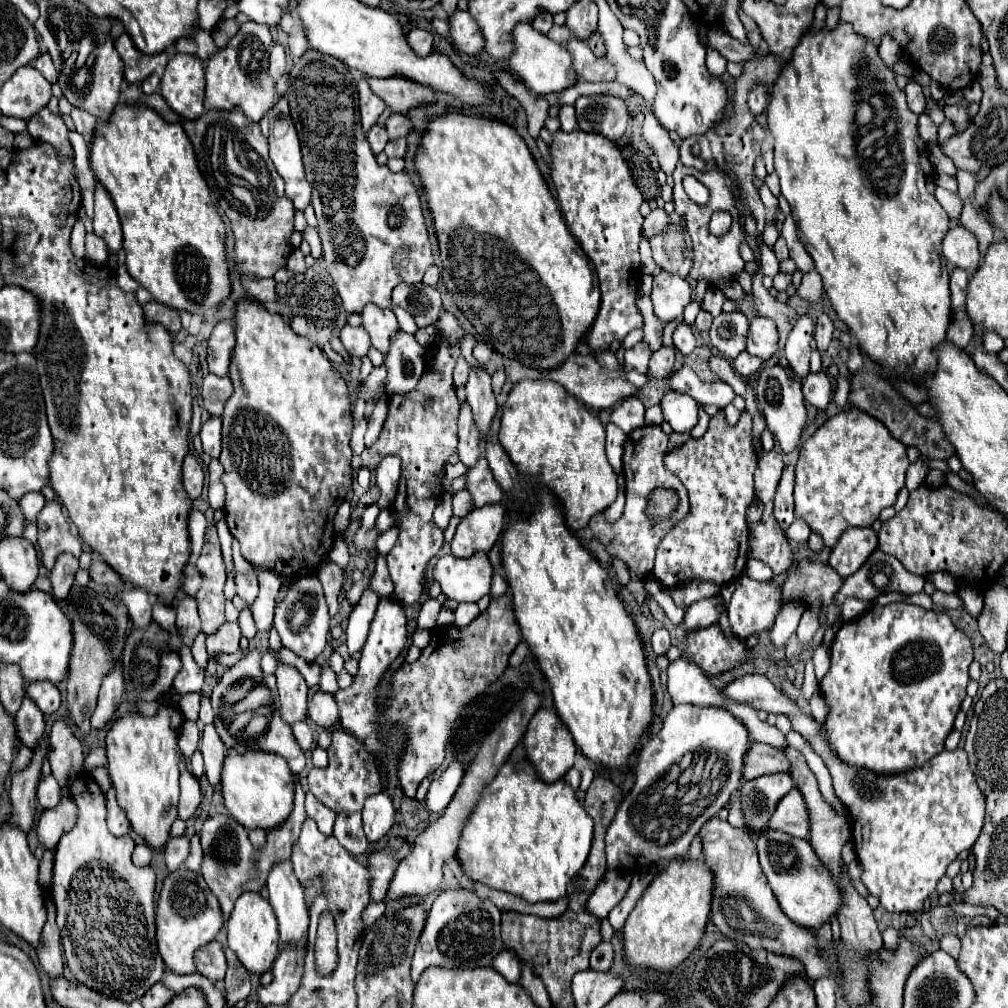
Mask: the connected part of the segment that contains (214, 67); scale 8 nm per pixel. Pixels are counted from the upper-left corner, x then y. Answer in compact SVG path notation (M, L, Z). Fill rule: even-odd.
M248 21L240 27L238 35L234 35L226 49L214 53L206 63L206 97L204 107L208 109L242 109L242 113L252 121L260 123L260 119L276 105L276 87L268 75L268 51L274 45L270 27Z

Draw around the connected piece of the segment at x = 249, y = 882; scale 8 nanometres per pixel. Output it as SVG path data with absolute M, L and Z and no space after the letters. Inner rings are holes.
M296 783L296 797L294 797L294 811L288 817L288 821L272 831L272 843L270 847L264 849L254 849L248 841L248 831L238 823L238 831L236 831L236 821L228 815L214 815L210 819L204 821L204 829L202 829L202 847L204 847L204 863L202 863L202 875L208 883L208 887L216 893L222 913L224 913L224 927L226 921L232 913L234 901L244 893L244 891L260 891L266 885L266 877L270 873L270 869L284 861L290 859L292 855L292 843L296 843L298 835L300 835L300 827L306 819L306 809L304 809L304 791L300 787L300 783Z

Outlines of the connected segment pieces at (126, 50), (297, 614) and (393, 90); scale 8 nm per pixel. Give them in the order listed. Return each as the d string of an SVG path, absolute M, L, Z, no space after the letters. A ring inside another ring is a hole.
M126 33L116 39L116 51L120 51L120 59L124 59L124 79L128 83L142 83L152 73L162 75L168 63L166 53L142 55L140 51L136 51L132 39Z
M302 577L302 579L294 579L290 583L290 591L288 591L284 603L276 609L274 627L278 629L278 633L282 637L282 645L286 649L294 651L304 661L312 663L322 653L322 649L326 647L326 635L330 631L330 615L328 615L324 591L316 577Z
M366 77L372 91L394 111L400 115L408 115L416 107L434 105L436 95L432 89L422 87L410 79L404 77L386 77L386 79L374 79Z

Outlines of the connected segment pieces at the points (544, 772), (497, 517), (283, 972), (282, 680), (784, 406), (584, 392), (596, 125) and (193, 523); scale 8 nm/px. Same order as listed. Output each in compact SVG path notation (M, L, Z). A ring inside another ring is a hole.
M540 707L536 711L536 715L532 717L532 721L528 725L528 731L524 735L524 745L526 745L528 759L538 769L540 779L544 779L548 783L552 783L556 779L562 779L566 775L566 771L574 765L574 755L576 755L574 739L570 735L568 727L560 721L560 717L558 717L558 713L554 709Z
M502 503L472 509L456 529L452 539L452 555L470 557L476 551L490 551L504 531L506 511L508 509Z
M306 947L280 951L272 967L272 973L274 973L272 985L258 989L258 1001L264 1007L284 1005L298 991L302 969L304 969L304 955L306 955Z
M280 663L276 669L278 693L280 693L280 717L294 725L308 715L308 685L296 667Z
M782 365L774 367L764 367L758 373L758 387L756 387L756 399L760 403L762 415L766 419L768 429L774 433L778 447L784 453L790 453L804 431L806 425L806 407L804 407L804 397L802 397L802 383L798 379L792 379Z
M572 353L558 369L552 369L548 373L540 373L542 379L548 381L556 381L560 383L568 393L572 393L574 397L582 399L586 405L594 407L594 409L606 409L616 405L616 401L620 399L628 399L632 395L638 393L636 385L632 385L624 375L620 375L618 371L610 371L598 365L598 361L594 359L594 355L580 355L580 353Z
M580 97L576 103L578 129L600 133L606 139L618 141L628 127L626 101L616 97Z
M192 509L190 513L190 519L188 519L188 525L190 525L190 543L192 543L192 557L190 557L190 563L194 563L200 555L200 547L202 547L202 533L204 533L204 527L208 525L206 517L202 511L198 509Z

